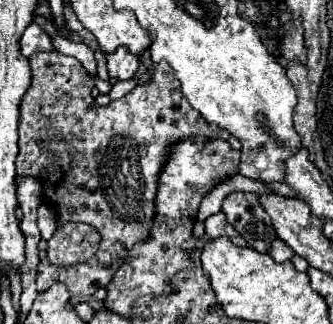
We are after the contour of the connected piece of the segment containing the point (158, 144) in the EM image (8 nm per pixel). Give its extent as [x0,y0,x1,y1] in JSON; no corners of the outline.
[17,52,227,294]

